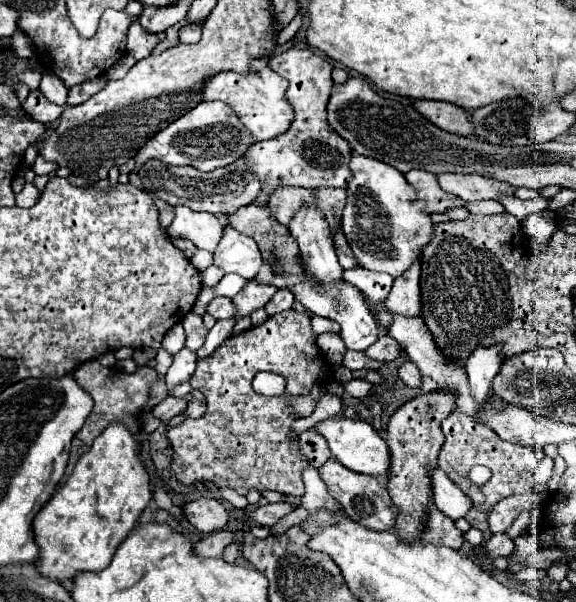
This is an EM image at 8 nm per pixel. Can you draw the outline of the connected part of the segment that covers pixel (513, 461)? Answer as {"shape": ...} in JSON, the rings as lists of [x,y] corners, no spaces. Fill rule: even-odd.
{"shape":[[[451,412],[443,424],[441,424],[443,432],[445,432],[445,444],[441,448],[439,454],[439,468],[465,492],[469,494],[469,498],[473,500],[473,508],[469,510],[469,514],[465,516],[465,520],[483,532],[483,544],[493,536],[493,532],[489,530],[487,524],[487,514],[493,510],[493,506],[511,496],[511,494],[521,494],[521,492],[529,492],[535,488],[535,468],[539,464],[539,460],[545,456],[543,448],[533,448],[533,446],[517,446],[511,442],[501,440],[493,430],[489,430],[487,426],[483,426],[481,422],[461,414],[461,412]],[[471,466],[487,466],[491,468],[493,476],[487,484],[477,486],[469,480],[469,468]]]}

